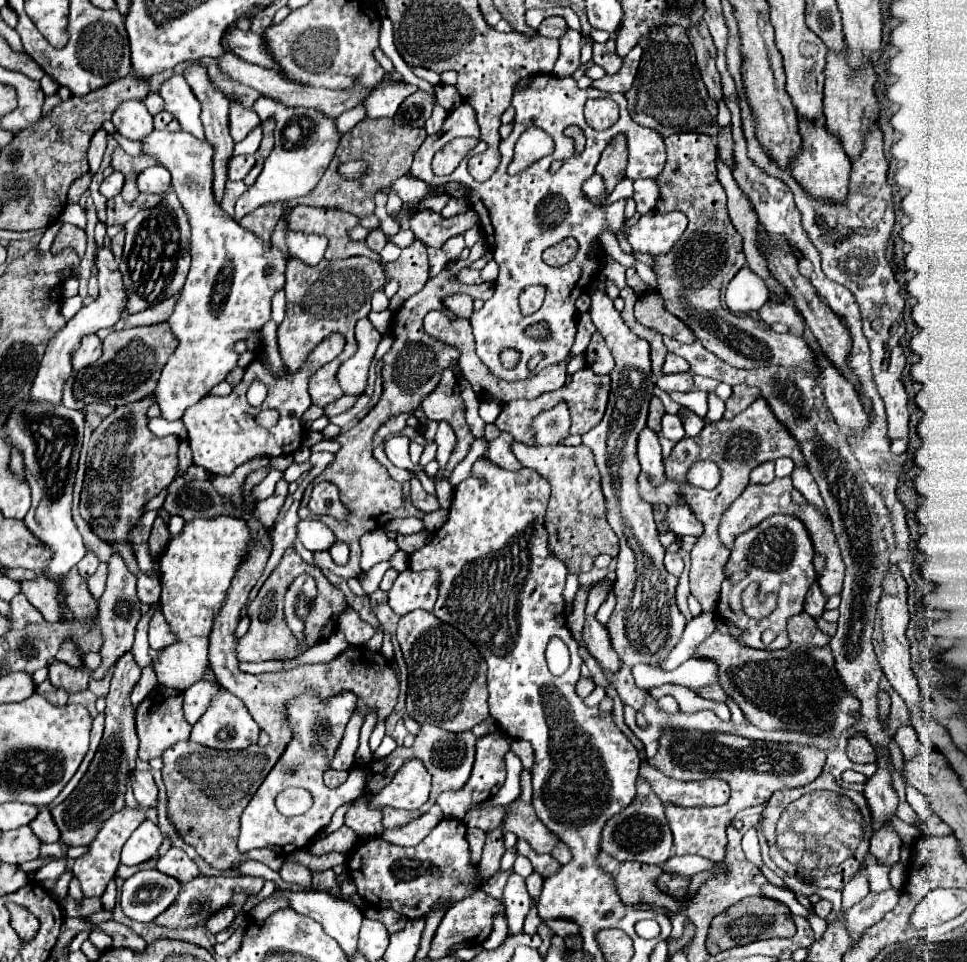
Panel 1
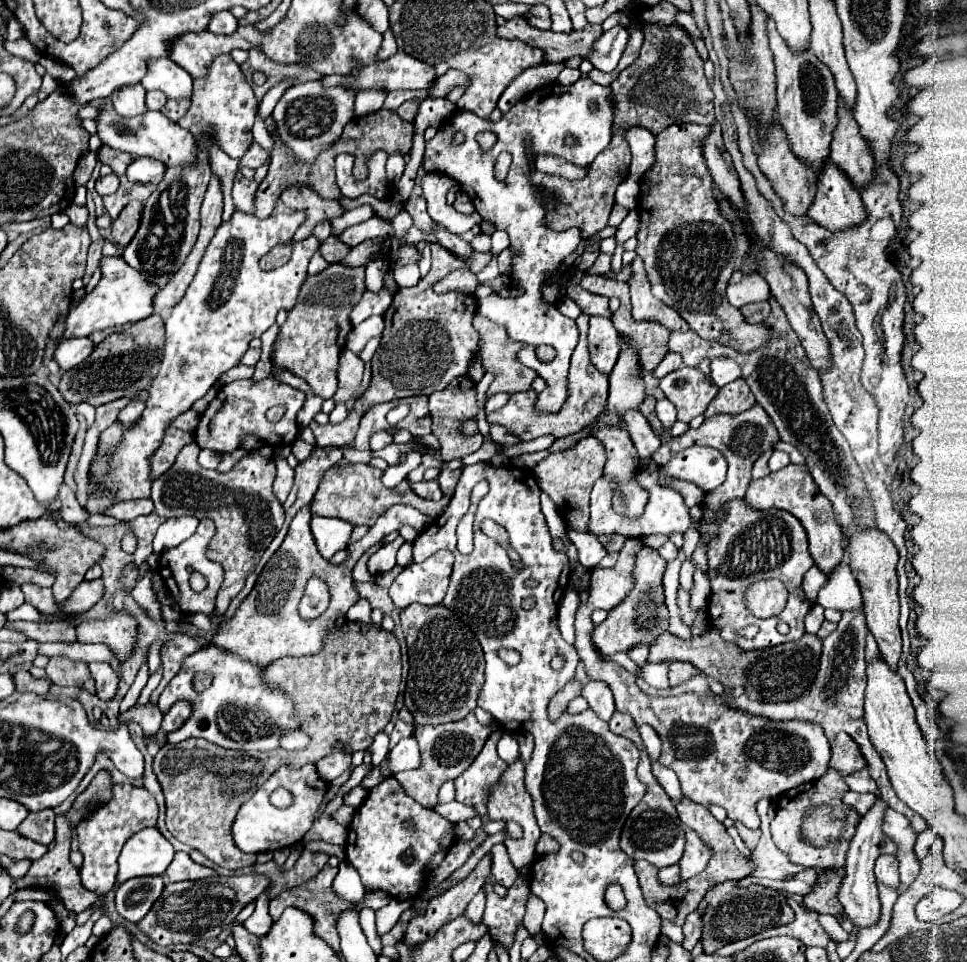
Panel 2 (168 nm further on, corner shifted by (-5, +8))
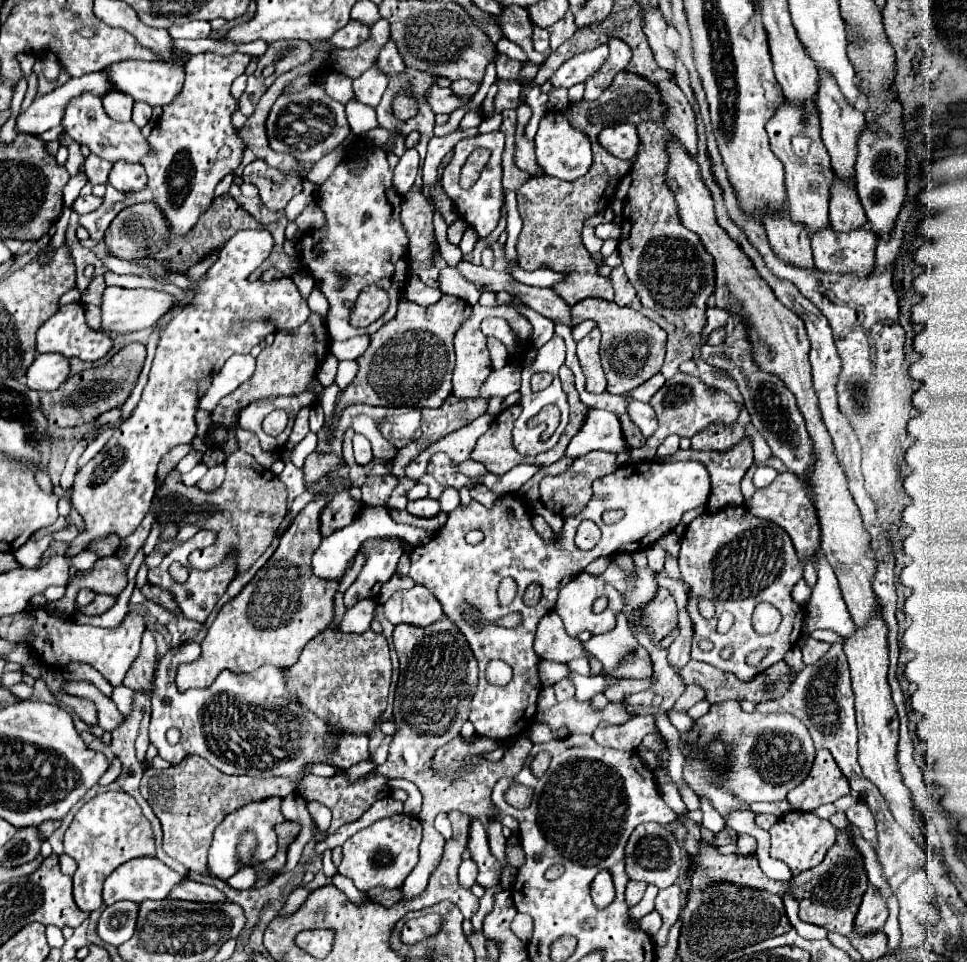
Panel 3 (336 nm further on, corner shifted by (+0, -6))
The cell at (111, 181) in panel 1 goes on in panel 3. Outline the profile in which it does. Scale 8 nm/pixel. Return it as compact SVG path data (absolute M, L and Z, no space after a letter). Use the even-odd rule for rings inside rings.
M86 195L86 197L78 197L74 201L74 211L78 211L80 215L84 213L90 213L94 209L98 209L98 205L102 205L102 197L94 197L94 195Z

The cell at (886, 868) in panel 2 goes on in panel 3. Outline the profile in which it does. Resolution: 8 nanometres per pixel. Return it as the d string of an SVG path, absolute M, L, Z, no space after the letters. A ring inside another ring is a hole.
M868 885L866 895L862 897L858 915L856 915L856 929L860 933L870 933L882 929L882 925L888 919L888 903L880 895L880 891L874 885Z

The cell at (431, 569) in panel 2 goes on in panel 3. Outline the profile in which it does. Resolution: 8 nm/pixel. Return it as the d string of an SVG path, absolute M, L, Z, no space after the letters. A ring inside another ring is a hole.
M414 585L408 591L396 591L384 603L384 615L392 625L410 623L410 625L426 627L442 619L444 613L438 599L428 587Z

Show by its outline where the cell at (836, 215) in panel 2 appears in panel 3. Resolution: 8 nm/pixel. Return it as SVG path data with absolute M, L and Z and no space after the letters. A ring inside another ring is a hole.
M830 225L812 235L814 265L830 273L866 275L874 265L876 239L870 229L838 233Z

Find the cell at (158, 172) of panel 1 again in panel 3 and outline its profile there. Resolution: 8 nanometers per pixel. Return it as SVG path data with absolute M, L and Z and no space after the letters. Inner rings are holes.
M118 161L110 171L110 185L118 191L142 191L146 189L146 171L142 165Z

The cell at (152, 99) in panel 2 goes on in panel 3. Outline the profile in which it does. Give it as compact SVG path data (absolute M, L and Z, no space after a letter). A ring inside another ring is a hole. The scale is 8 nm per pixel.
M136 103L134 105L134 113L132 113L132 121L138 125L138 127L144 127L152 117L152 107L148 103Z

